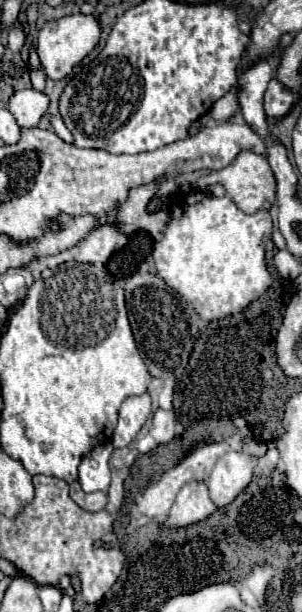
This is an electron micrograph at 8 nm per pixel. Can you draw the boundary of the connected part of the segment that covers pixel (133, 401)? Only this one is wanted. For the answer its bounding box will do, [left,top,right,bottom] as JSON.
[112,395,152,447]

